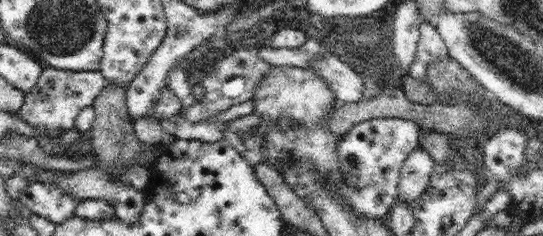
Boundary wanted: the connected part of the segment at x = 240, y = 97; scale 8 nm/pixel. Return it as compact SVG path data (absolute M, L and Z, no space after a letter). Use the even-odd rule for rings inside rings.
M250 46L247 49L230 51L225 58L211 67L201 83L204 92L206 92L206 97L202 103L206 105L208 115L224 112L230 107L252 100L254 91L258 89L262 76L270 66L266 60L262 60L262 56L258 54L256 47Z

